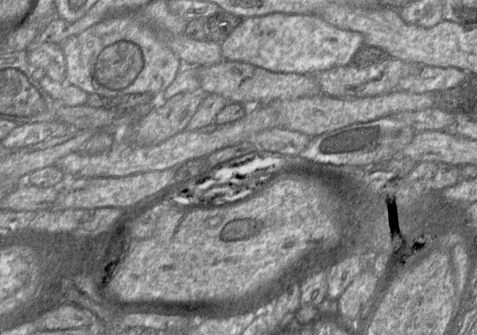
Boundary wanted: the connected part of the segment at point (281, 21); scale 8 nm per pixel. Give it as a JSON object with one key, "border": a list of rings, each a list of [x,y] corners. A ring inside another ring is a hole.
{"border":[[[271,13],[243,18],[220,46],[223,60],[244,62],[272,72],[314,74],[350,64],[363,44],[361,33],[340,29],[317,14]]]}

